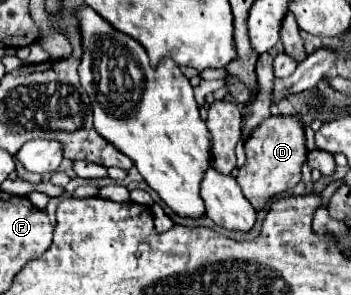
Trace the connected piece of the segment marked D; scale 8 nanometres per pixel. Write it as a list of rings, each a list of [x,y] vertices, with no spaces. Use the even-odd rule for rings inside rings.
[[[269,116],[265,118],[245,140],[247,160],[237,172],[237,182],[243,190],[243,196],[255,206],[265,208],[267,200],[275,194],[281,194],[289,188],[295,188],[301,182],[301,166],[307,160],[305,148],[305,130],[303,122],[297,116]]]

